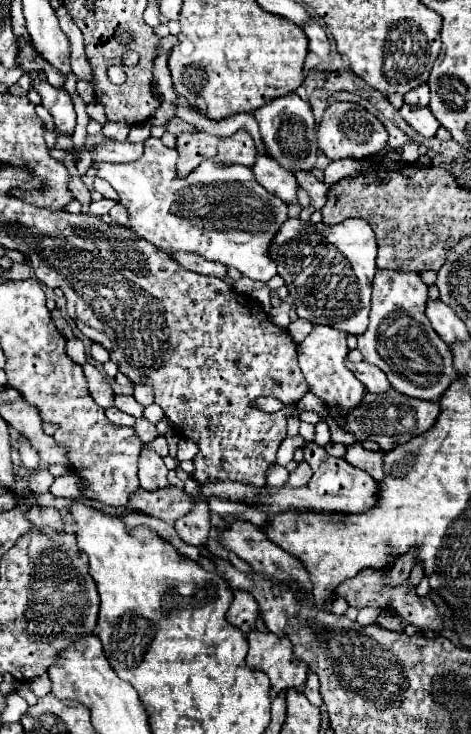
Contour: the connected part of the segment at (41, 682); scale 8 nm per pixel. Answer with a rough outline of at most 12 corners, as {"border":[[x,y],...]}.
{"border":[[47,675],[31,679],[29,685],[37,697],[47,695],[51,681]]}

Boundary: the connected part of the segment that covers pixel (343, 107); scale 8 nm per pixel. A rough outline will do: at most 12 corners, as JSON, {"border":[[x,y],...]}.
{"border":[[331,103],[319,149],[333,161],[377,155],[387,131],[357,103]]}

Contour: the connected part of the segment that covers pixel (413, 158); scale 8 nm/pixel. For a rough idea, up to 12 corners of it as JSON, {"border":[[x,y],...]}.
{"border":[[410,140],[402,148],[402,157],[414,163],[421,154],[420,145]]}

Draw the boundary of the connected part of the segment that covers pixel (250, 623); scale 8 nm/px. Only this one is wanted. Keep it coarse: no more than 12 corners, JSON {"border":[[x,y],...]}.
{"border":[[233,591],[227,621],[243,633],[255,629],[259,607],[247,591]]}

